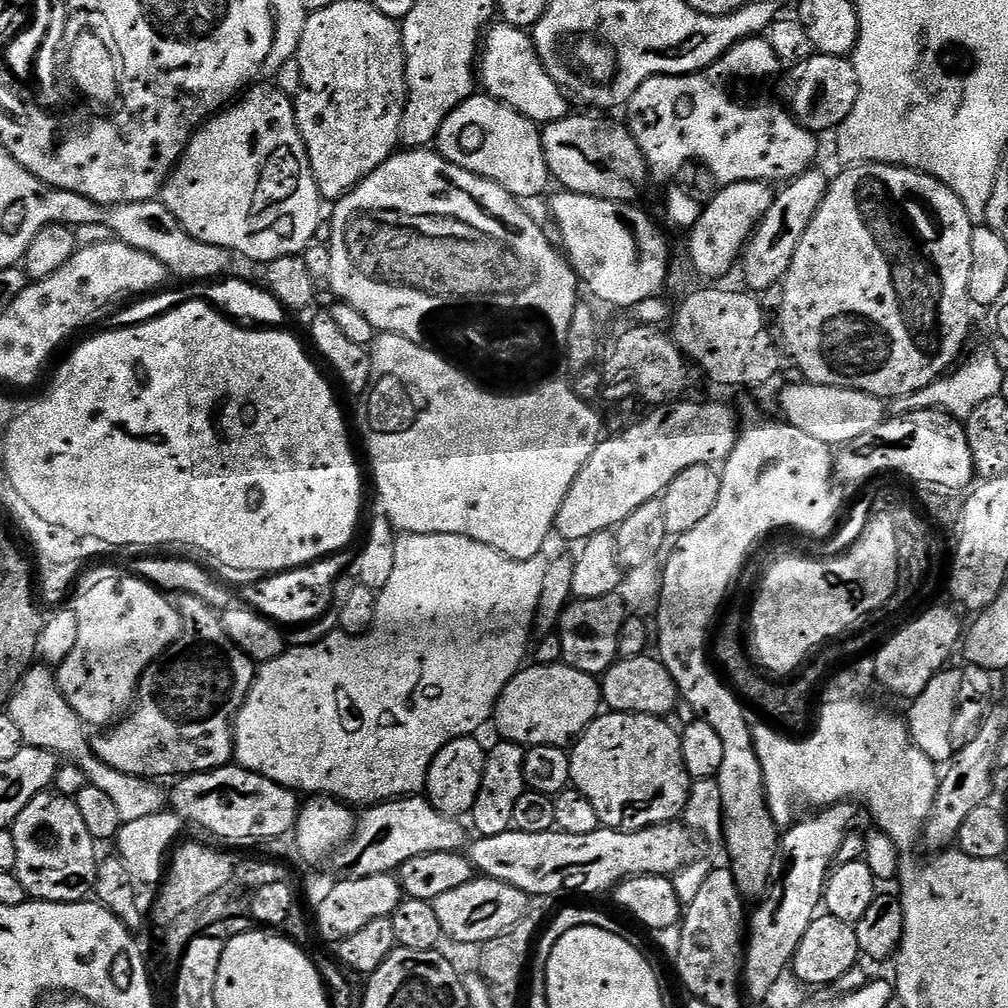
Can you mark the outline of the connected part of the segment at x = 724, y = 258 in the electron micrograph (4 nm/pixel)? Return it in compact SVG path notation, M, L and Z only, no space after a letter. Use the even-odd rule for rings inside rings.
M767 181L732 183L718 191L712 202L703 207L701 217L687 237L690 264L706 278L720 278L729 272L735 260L737 263L775 200L775 191Z

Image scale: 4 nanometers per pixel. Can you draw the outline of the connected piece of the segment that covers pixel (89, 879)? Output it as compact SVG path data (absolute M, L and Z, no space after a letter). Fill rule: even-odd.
M55 790L39 792L26 806L26 810L18 814L10 831L14 834L14 846L18 849L18 862L14 871L18 882L22 882L33 901L45 904L78 904L93 895L98 867L98 842L92 837L90 830L86 830L86 821L73 797L62 796Z

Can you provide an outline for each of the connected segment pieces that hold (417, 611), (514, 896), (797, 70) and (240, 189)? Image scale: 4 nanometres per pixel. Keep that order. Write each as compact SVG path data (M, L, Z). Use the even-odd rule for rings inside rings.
M400 534L396 537L395 545L394 572L390 577L384 589L378 592L376 598L376 623L373 624L369 632L365 632L362 636L346 636L343 634L333 634L325 636L318 644L311 645L307 648L292 648L283 652L277 660L269 660L259 669L256 681L252 684L250 694L246 698L246 702L240 708L234 721L234 760L239 767L262 774L266 778L270 778L274 782L278 782L282 786L291 788L297 794L315 794L317 796L331 796L333 800L340 801L341 804L349 806L371 806L374 804L383 804L385 800L398 800L406 796L414 796L425 791L428 782L428 771L434 762L434 758L438 758L438 754L450 742L454 742L463 736L475 737L476 731L483 726L484 723L493 719L496 711L496 703L502 694L502 690L510 681L515 678L517 672L520 671L525 663L524 655L529 655L530 644L528 648L528 635L531 637L534 632L536 622L536 611L538 610L538 598L542 594L542 585L546 582L546 570L548 569L548 560L543 555L535 556L529 560L515 560L506 554L502 554L498 550L494 550L490 546L486 546L482 542L474 542L465 536L458 534Z
M474 878L466 882L466 886L458 886L458 890L449 890L447 894L438 894L438 898L432 901L434 914L438 914L438 922L442 926L445 937L462 943L485 944L490 938L498 938L498 934L509 932L522 918L529 915L530 897L522 890L510 886L506 882L498 882L487 878Z
M814 54L809 60L791 65L787 72L783 77L783 80L785 79L783 103L803 128L823 134L831 128L832 131L839 129L840 124L846 122L846 118L850 118L854 102L858 102L860 93L858 74L851 59Z
M271 83L259 84L249 87L235 103L197 128L162 189L162 202L198 242L226 248L233 254L241 252L248 260L267 262L283 256L298 256L305 251L303 248L320 228L322 197L296 125L293 101Z

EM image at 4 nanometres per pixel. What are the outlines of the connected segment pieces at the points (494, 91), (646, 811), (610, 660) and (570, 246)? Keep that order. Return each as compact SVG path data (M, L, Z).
M500 22L487 29L482 40L482 55L478 60L478 80L487 95L521 112L538 126L552 124L569 115L569 97L544 69L536 43L523 28Z
M608 710L571 745L571 787L590 798L603 827L637 832L683 817L693 779L682 758L681 733L668 723L650 714Z
M617 594L589 600L573 599L562 614L558 629L564 650L563 663L585 672L587 676L599 677L607 672L620 656L619 638L625 619L623 598Z
M567 190L557 191L557 196L552 200L552 216L560 223L560 236L564 239L562 243L563 251L569 260L572 261L572 267L575 268L577 276L580 277L583 287L588 288L601 300L604 304L613 304L616 308L627 308L632 310L636 305L645 302L651 296L660 296L664 291L664 283L668 280L668 244L664 241L664 236L660 233L660 228L643 212L642 209L636 208L635 203L621 202L618 200L603 200L597 196L587 196L586 194L578 194L577 192L569 192Z

